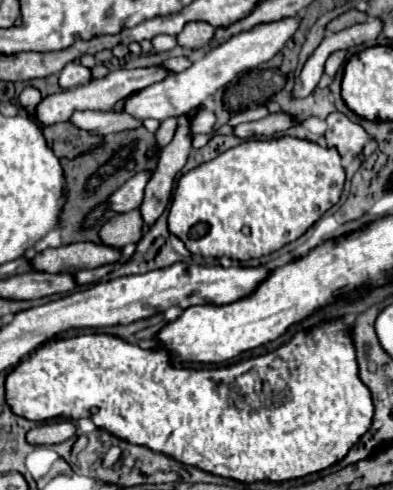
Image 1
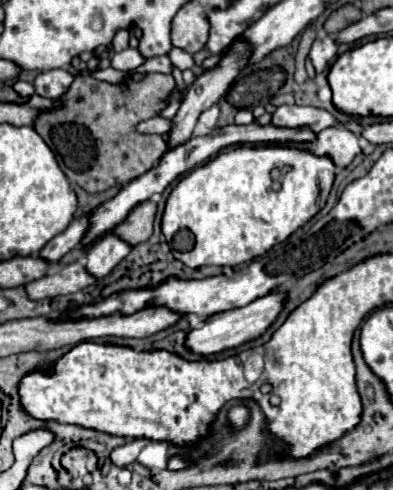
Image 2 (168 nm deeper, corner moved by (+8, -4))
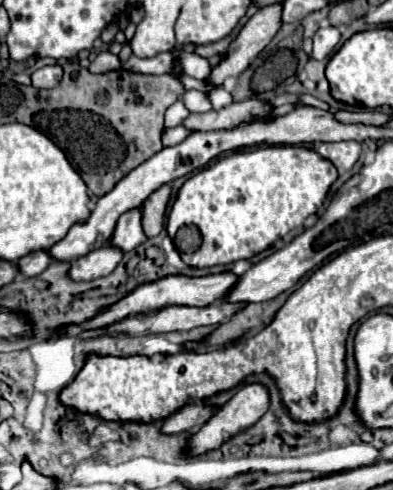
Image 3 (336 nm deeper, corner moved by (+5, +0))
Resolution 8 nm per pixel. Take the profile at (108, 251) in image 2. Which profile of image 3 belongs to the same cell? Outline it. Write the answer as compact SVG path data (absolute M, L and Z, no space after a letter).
M133 208L133 210L127 210L125 214L121 214L117 220L111 244L119 246L123 252L135 250L139 244L143 244L147 240L147 236L141 226L141 216L143 216L141 208Z

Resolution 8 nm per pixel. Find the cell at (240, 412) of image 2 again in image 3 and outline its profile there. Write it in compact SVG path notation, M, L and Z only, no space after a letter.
M247 384L243 386L225 406L221 406L215 414L215 418L211 418L207 424L201 426L199 432L195 432L189 440L189 454L203 454L207 450L215 450L219 448L225 440L229 440L231 436L235 436L237 432L249 428L251 424L255 424L269 408L269 390L265 384Z

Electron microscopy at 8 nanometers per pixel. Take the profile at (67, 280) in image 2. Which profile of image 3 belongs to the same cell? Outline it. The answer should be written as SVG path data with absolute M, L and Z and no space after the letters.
M103 246L99 250L93 250L91 254L77 258L71 262L71 278L73 280L91 280L107 276L115 270L115 266L121 262L123 250L117 246Z

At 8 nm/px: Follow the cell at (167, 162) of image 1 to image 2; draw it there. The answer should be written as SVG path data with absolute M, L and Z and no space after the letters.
M236 40L236 42L232 42L228 54L224 54L224 58L222 58L222 62L220 62L220 66L216 70L208 70L208 72L200 74L194 80L194 84L188 88L188 94L182 100L182 104L180 104L180 108L178 108L178 112L176 112L174 120L172 120L172 128L168 132L168 150L174 150L176 146L180 146L180 144L184 144L184 142L188 142L192 138L192 130L194 130L194 126L198 122L198 116L204 110L208 110L210 106L214 106L224 96L224 92L228 90L228 86L234 82L234 78L238 76L238 72L246 64L248 64L248 46L244 42Z

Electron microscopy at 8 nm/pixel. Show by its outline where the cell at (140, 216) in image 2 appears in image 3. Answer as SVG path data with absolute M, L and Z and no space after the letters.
M163 184L147 198L147 202L143 202L143 230L149 238L161 232L169 198L171 198L171 186Z

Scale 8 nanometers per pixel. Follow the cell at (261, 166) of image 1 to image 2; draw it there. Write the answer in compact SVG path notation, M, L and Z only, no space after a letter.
M238 146L220 152L190 174L184 174L170 192L164 216L162 234L176 260L188 268L200 266L238 266L266 254L276 244L284 242L326 204L334 184L334 162L328 156L316 156L308 150L290 146Z

